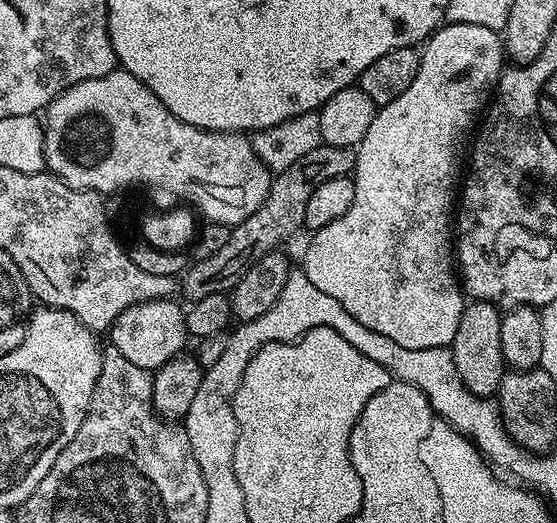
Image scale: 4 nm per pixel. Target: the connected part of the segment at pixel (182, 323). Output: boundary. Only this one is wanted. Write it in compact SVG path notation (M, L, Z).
M167 298L128 306L128 310L124 310L124 314L120 314L120 318L116 318L114 325L108 329L109 343L136 366L151 370L163 368L174 357L183 355L185 348L182 347L188 341L186 313L183 305L178 305L176 301Z

